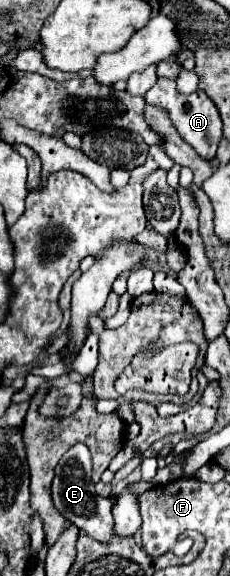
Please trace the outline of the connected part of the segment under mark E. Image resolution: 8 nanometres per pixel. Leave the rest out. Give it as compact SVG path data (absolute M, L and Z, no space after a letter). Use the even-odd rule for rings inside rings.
M75 443L73 449L69 449L61 457L61 461L55 469L51 495L53 495L53 505L71 523L75 523L79 529L83 529L87 535L91 535L93 539L97 539L101 543L109 541L111 531L113 531L111 501L109 499L99 499L99 495L95 493L95 483L91 481L91 451L87 449L87 445Z

